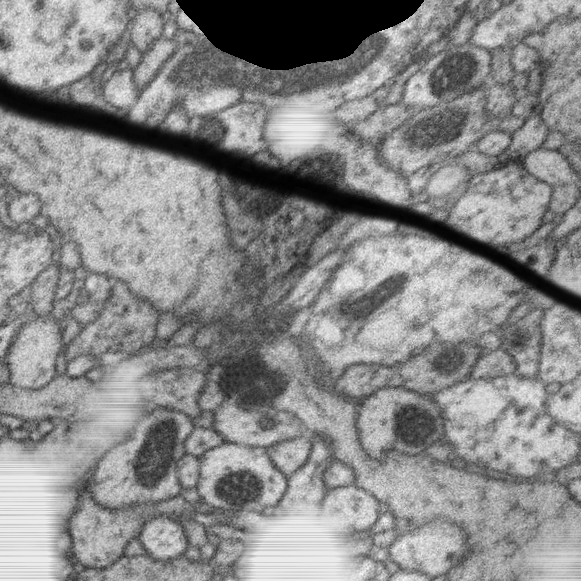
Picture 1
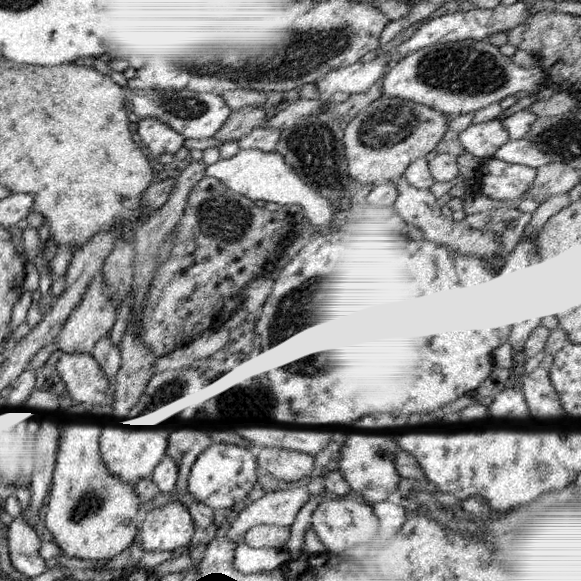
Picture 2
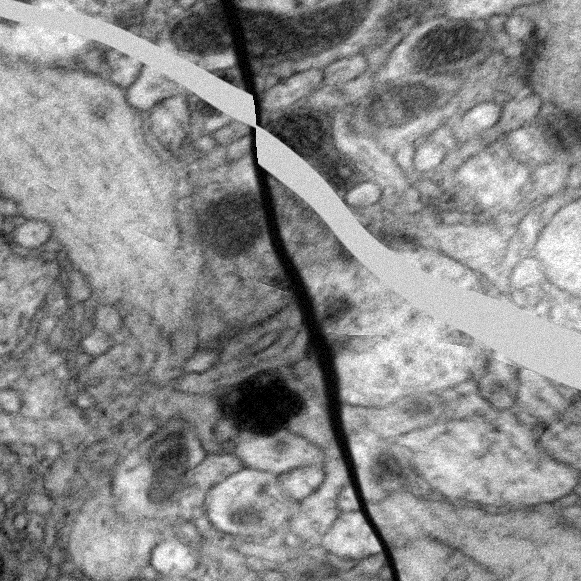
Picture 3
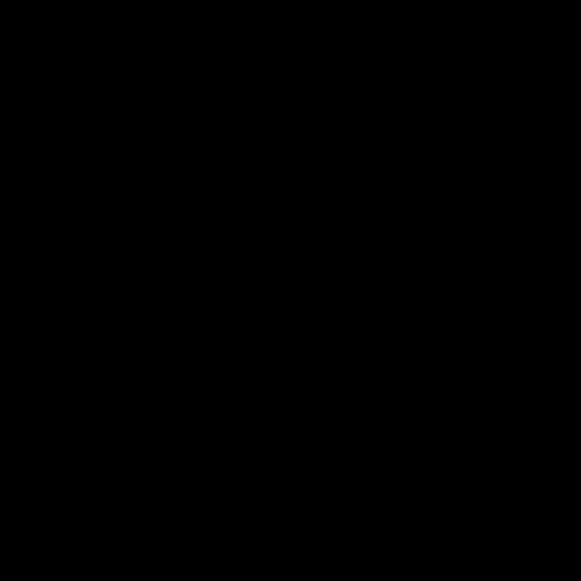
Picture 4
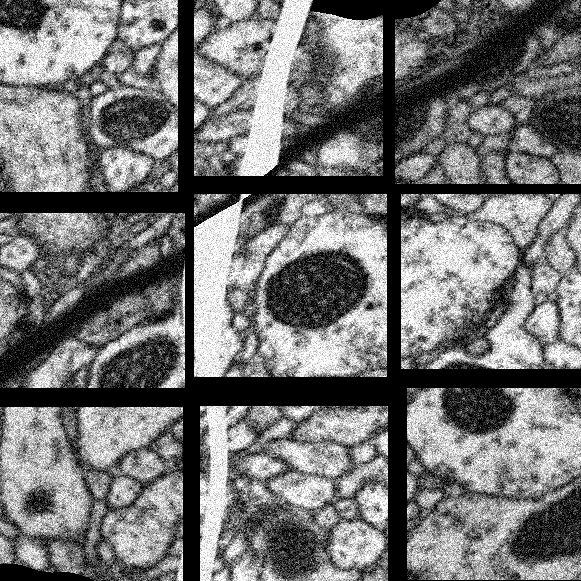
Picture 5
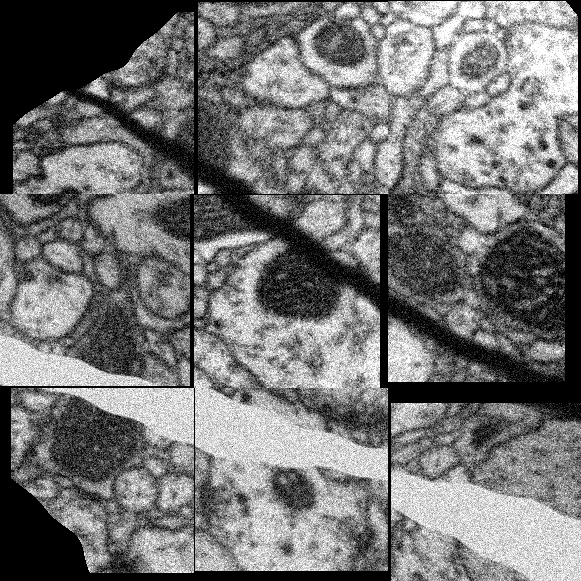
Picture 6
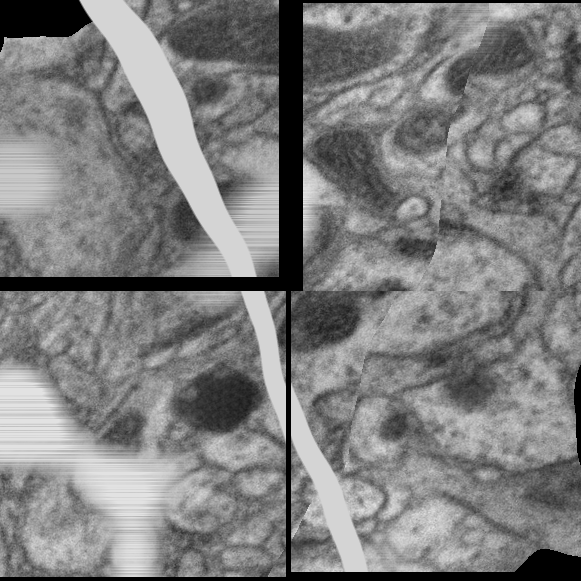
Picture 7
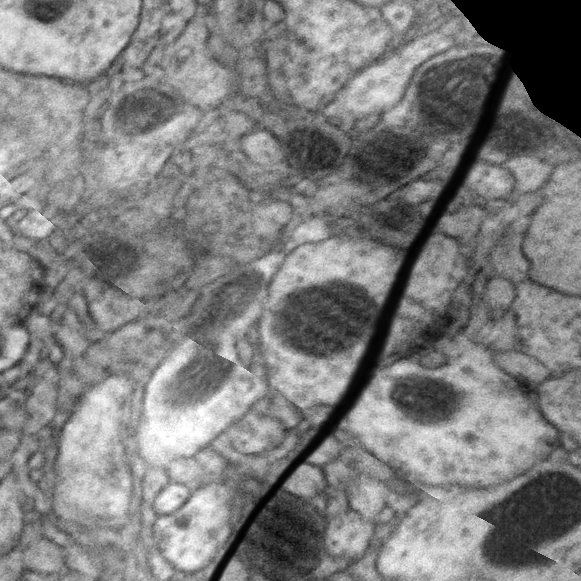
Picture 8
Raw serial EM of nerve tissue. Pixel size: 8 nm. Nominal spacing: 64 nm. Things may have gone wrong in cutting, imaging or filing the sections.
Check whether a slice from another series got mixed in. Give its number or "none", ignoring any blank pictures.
none

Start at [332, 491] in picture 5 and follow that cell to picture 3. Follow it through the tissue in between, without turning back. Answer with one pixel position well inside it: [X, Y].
[297, 485]

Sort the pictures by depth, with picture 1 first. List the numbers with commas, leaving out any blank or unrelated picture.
1, 3, 7, 2, 5, 8, 6

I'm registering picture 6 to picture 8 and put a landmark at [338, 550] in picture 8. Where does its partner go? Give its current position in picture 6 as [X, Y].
[124, 489]

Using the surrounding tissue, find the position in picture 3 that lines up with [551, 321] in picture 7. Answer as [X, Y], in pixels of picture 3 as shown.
[516, 380]

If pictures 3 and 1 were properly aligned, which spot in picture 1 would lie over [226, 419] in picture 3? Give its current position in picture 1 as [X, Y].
[210, 394]

